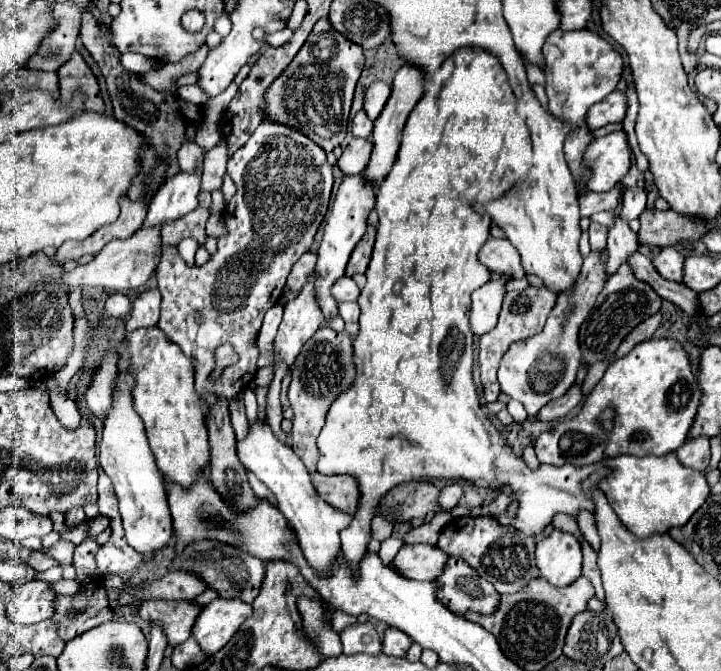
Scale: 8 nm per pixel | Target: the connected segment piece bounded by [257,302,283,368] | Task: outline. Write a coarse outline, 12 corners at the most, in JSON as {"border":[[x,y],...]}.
{"border":[[283,304],[271,306],[259,332],[259,368],[269,366],[271,342],[277,334]]}

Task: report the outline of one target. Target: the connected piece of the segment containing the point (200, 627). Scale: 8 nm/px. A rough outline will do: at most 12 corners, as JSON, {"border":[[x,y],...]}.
{"border":[[217,598],[203,608],[193,636],[207,654],[219,652],[253,606]]}

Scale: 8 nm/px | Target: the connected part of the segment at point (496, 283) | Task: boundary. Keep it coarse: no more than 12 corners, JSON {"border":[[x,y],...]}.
{"border":[[505,278],[473,292],[471,330],[493,330],[505,296]]}

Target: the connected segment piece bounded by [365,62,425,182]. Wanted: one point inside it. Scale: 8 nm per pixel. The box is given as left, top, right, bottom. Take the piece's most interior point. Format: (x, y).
(409, 84)

